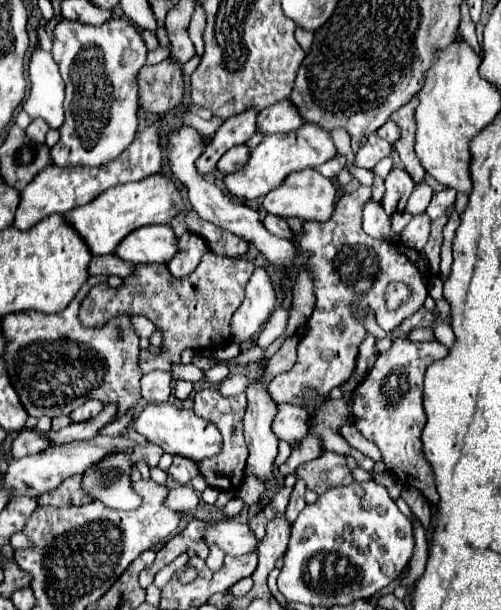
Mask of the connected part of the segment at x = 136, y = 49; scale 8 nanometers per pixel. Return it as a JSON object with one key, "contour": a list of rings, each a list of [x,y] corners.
{"contour":[[[60,19],[54,27],[54,47],[52,57],[60,67],[60,75],[66,83],[66,99],[64,113],[66,121],[62,123],[60,141],[50,149],[50,157],[54,165],[70,167],[70,165],[88,165],[100,167],[114,157],[118,157],[136,137],[138,131],[138,73],[146,65],[146,43],[142,33],[128,19],[110,19],[102,25],[84,25],[80,21]]]}

